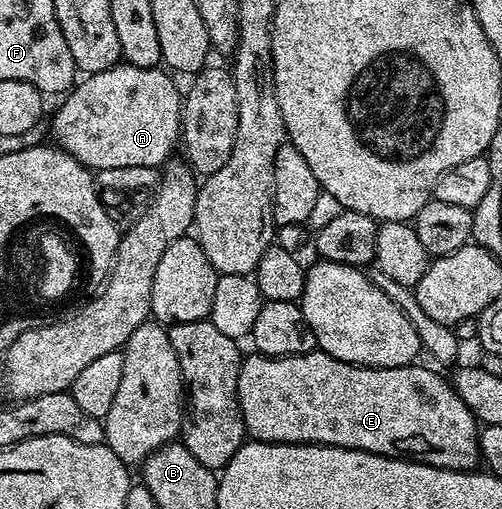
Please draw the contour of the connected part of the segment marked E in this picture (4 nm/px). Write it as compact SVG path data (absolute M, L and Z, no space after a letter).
M319 350L307 352L304 356L261 356L245 355L240 361L238 370L238 402L244 419L244 431L253 440L270 442L271 444L329 444L335 448L353 448L363 452L373 452L379 456L395 456L409 460L419 460L421 464L429 464L435 468L473 471L481 463L480 433L476 415L462 402L462 398L447 379L444 380L435 372L437 369L419 368L419 363L404 364L400 368L364 368L361 364L347 364L338 358L330 358Z

